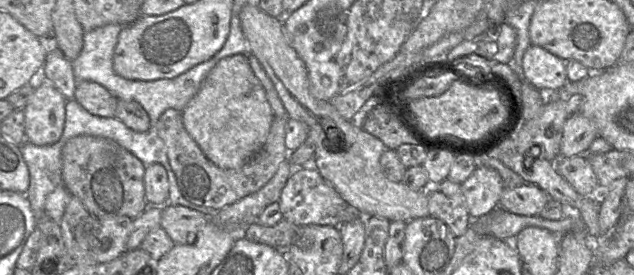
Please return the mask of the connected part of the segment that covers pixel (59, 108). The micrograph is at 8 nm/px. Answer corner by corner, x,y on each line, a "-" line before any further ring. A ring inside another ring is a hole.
48,81
35,88
23,108
25,140
37,146
56,143
65,125
66,101

